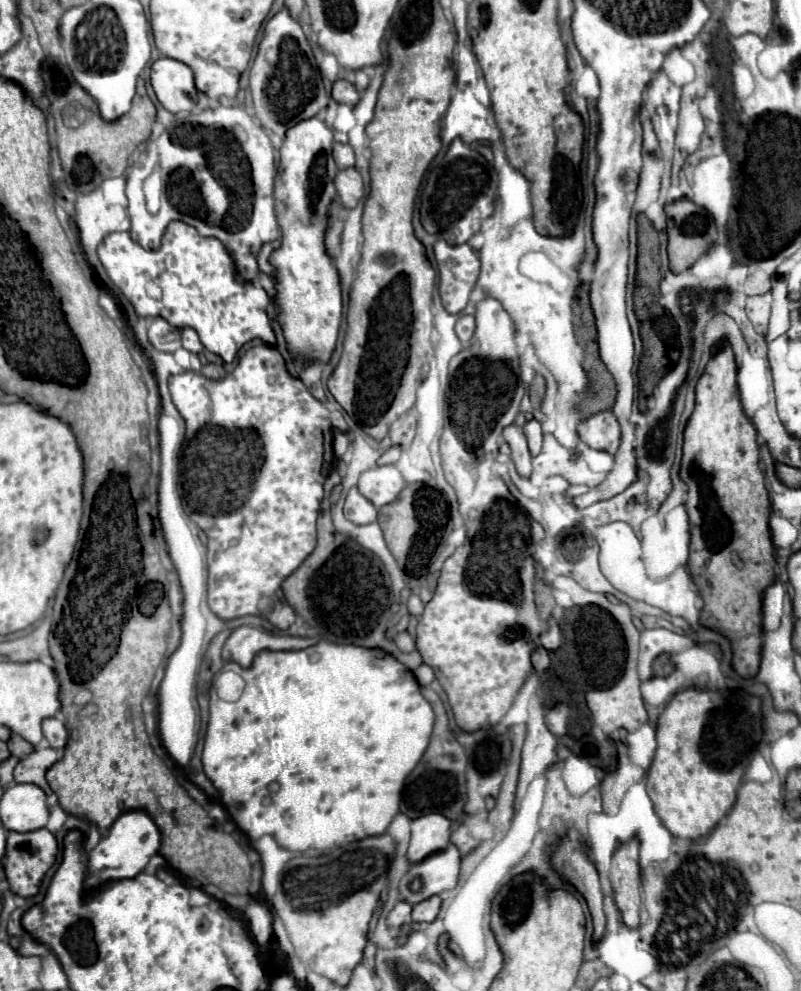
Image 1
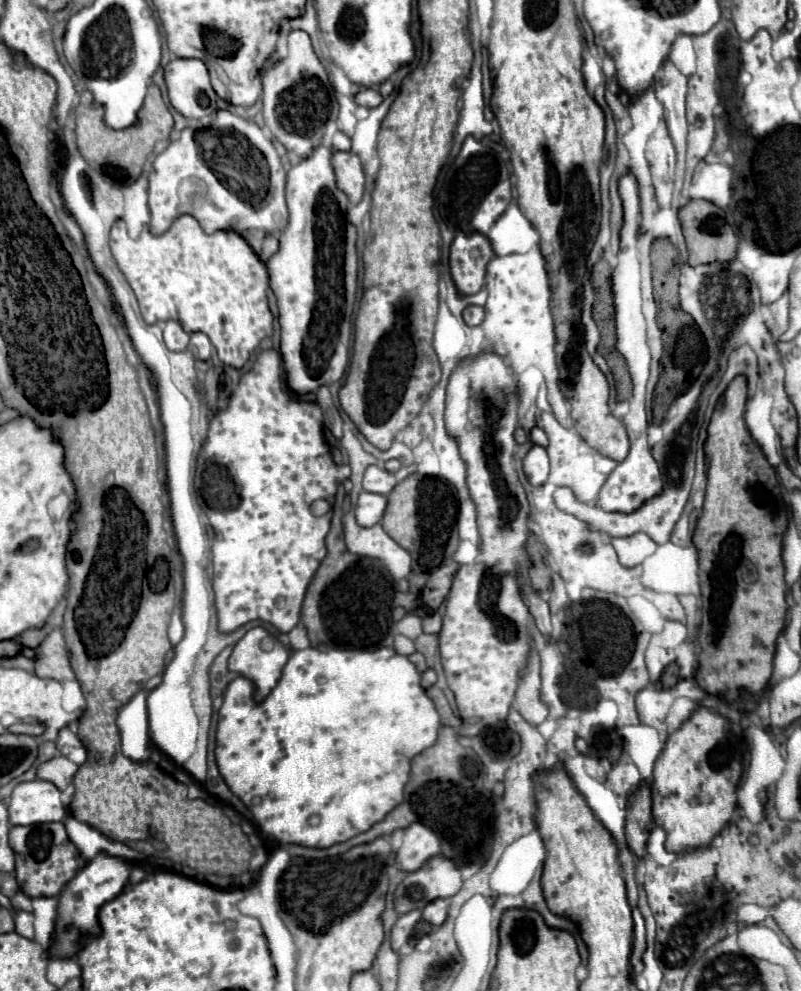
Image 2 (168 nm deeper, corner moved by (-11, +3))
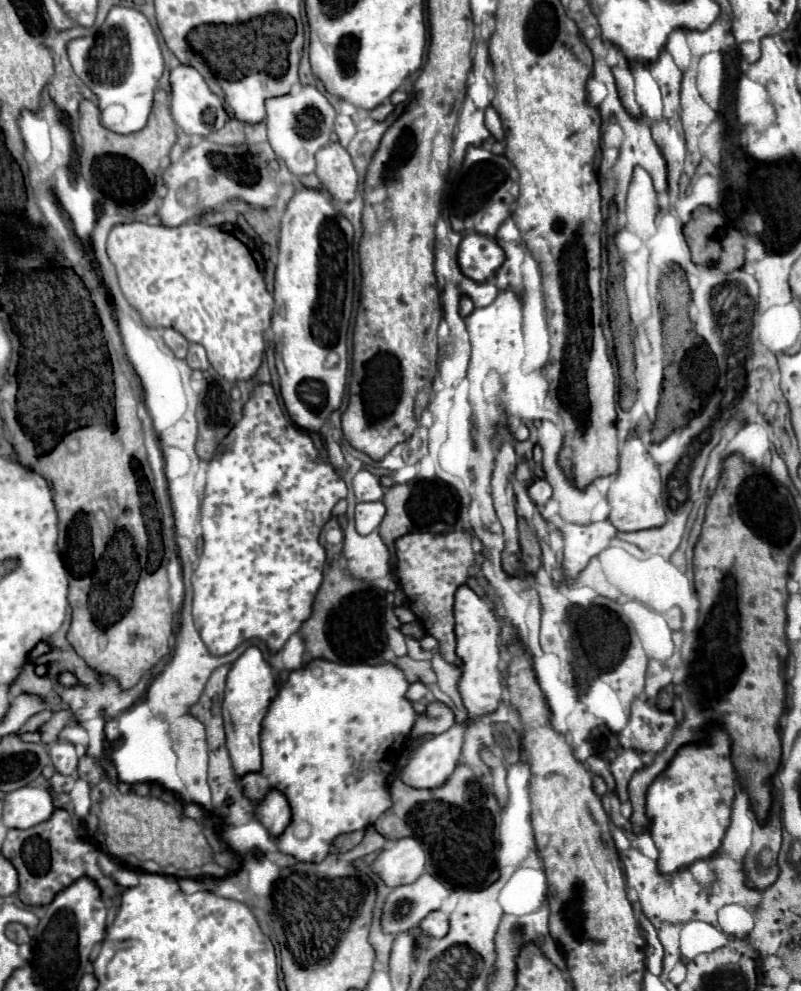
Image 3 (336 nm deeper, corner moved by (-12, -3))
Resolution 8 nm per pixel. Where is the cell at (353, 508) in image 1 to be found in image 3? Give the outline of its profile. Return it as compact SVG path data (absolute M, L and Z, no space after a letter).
M360 502L356 504L356 530L360 534L370 534L376 530L386 514L382 502Z

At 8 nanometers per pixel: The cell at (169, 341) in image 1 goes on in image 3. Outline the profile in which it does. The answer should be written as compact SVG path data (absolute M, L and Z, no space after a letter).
M166 328L164 330L164 342L166 346L176 354L176 358L186 358L186 352L188 352L188 340L174 328Z

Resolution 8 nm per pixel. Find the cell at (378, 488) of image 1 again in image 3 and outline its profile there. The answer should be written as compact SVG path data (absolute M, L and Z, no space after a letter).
M360 470L354 476L354 494L358 502L372 502L382 500L386 488L380 484L380 478L370 470Z

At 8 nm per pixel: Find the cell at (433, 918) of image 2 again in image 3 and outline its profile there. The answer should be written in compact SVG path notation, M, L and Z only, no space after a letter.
M440 910L428 914L428 918L424 918L424 922L420 924L424 934L430 934L434 938L442 938L448 932L448 916Z

